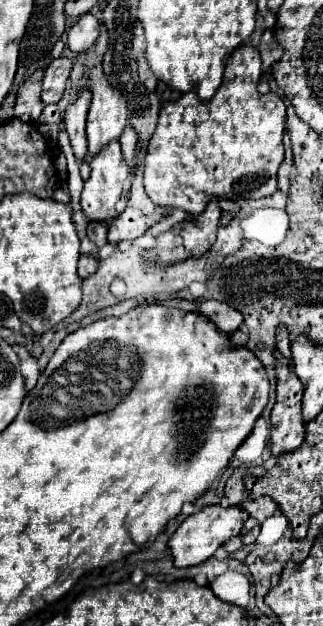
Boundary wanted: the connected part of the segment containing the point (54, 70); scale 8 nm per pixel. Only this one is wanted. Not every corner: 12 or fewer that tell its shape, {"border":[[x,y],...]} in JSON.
{"border":[[60,56],[46,68],[42,102],[62,98],[70,70],[70,58]]}

